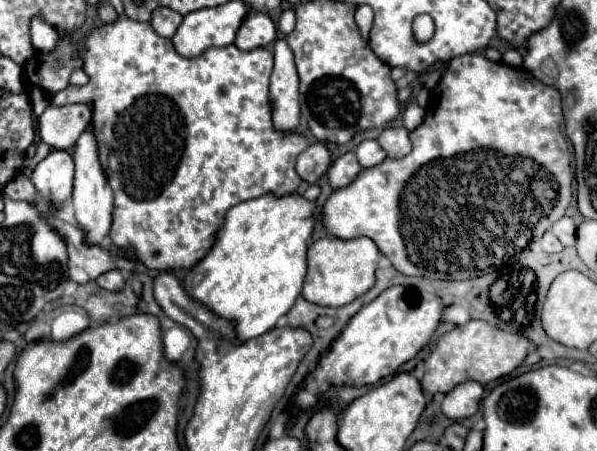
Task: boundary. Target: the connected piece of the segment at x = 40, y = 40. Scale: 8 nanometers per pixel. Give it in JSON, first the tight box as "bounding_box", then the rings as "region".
{"bounding_box":[31,17,61,55],"region":[[[35,17],[31,21],[31,41],[33,41],[33,47],[39,53],[45,53],[45,55],[51,53],[57,47],[59,39],[61,39],[61,35],[59,35],[59,31],[55,27],[47,25],[39,17]]]}

